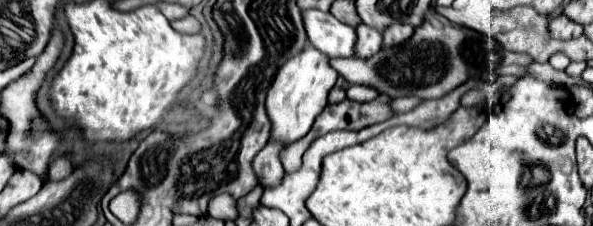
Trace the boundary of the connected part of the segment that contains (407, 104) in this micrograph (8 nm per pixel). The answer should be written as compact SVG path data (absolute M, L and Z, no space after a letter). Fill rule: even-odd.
M396 98L396 100L392 100L392 108L396 114L402 114L402 112L412 110L420 102L422 102L422 98Z

